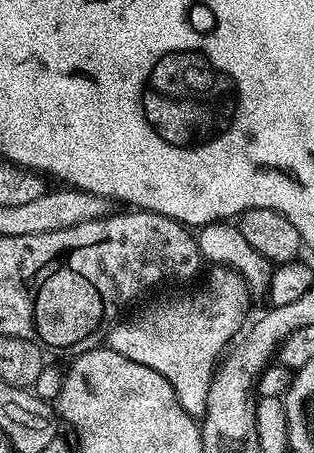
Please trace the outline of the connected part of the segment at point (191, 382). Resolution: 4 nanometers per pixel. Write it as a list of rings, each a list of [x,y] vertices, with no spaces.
[[[211,265],[209,269],[205,271],[207,274],[202,287],[194,295],[182,294],[179,298],[168,299],[167,302],[154,302],[147,310],[140,311],[135,318],[111,325],[104,339],[105,345],[120,352],[120,356],[128,356],[128,360],[136,360],[136,364],[144,364],[144,368],[152,368],[152,372],[160,372],[160,376],[164,376],[164,380],[172,384],[184,412],[188,412],[196,420],[201,420],[206,415],[206,401],[215,369],[224,351],[239,337],[240,331],[247,325],[246,313],[249,312],[252,301],[246,281],[234,270],[229,270],[227,266],[216,265]]]

